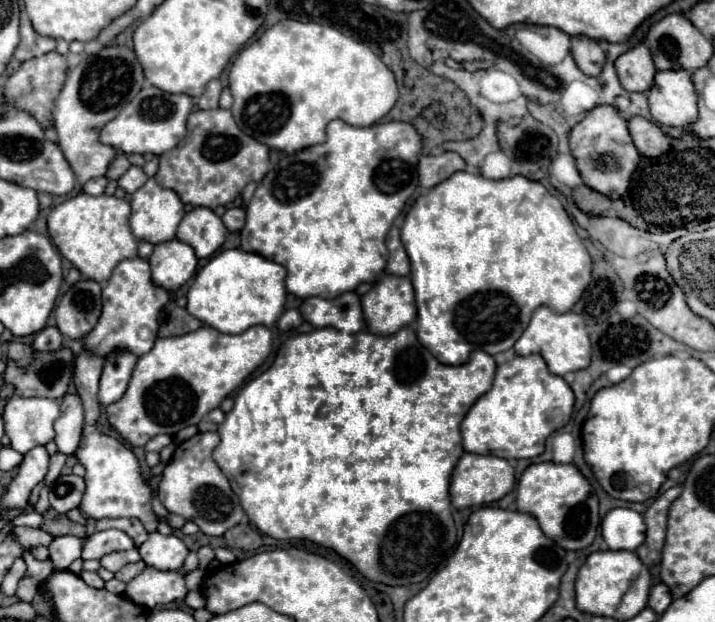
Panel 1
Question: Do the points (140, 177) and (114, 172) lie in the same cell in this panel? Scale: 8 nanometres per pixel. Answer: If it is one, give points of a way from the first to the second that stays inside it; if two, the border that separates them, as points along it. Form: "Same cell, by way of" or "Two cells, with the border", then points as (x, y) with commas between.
Two cells, with the border (118, 180), (119, 177), (122, 177), (132, 166)

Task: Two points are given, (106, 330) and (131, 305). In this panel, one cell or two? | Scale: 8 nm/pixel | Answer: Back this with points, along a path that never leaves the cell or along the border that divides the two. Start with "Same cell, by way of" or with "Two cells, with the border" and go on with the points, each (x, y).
Same cell, by way of (118, 315)

